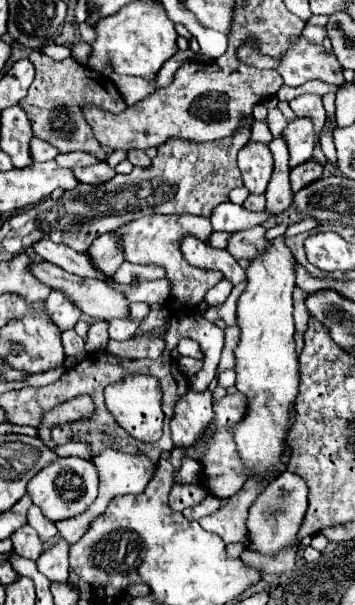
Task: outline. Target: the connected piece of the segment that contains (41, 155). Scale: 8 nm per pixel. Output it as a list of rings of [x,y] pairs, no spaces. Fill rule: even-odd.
[[[34,137],[30,141],[30,147],[32,147],[32,161],[52,161],[56,159],[56,155],[60,153],[58,149],[54,149],[48,141],[42,141],[38,137]]]

